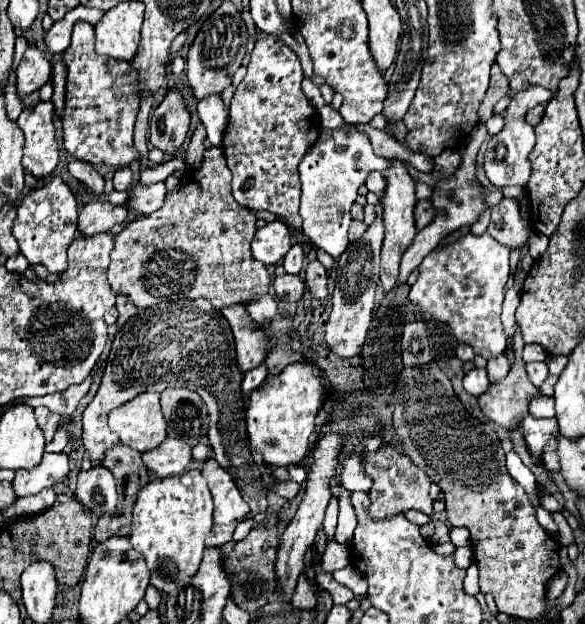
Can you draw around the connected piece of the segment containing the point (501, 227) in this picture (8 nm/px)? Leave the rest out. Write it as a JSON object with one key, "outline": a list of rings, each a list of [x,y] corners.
{"outline":[[[503,198],[491,208],[491,222],[487,232],[509,248],[525,246],[531,226],[519,216],[519,202],[515,198]]]}

